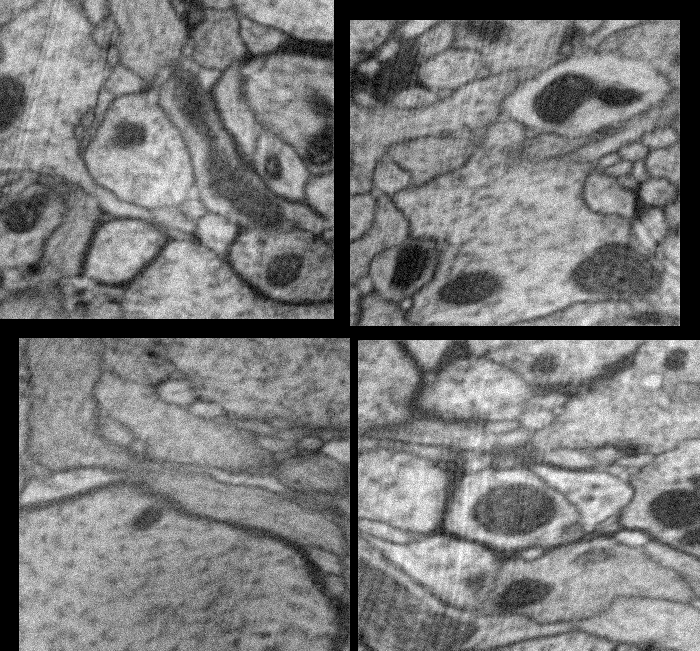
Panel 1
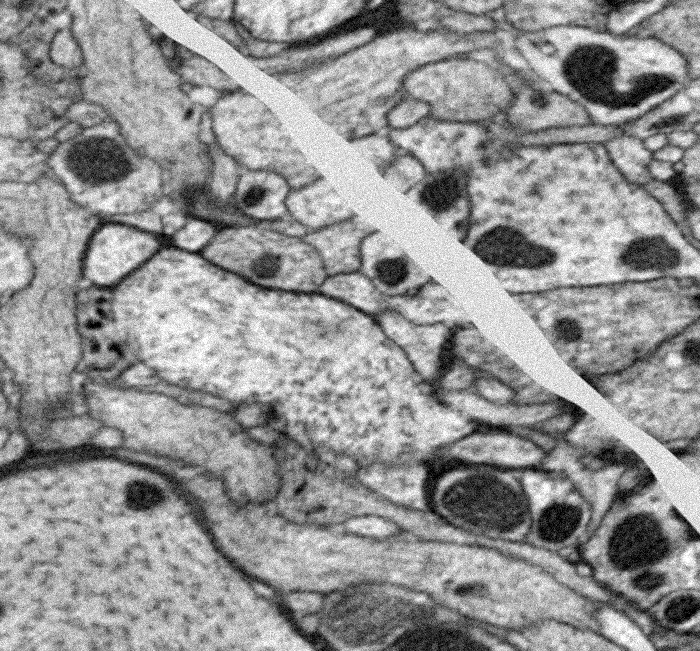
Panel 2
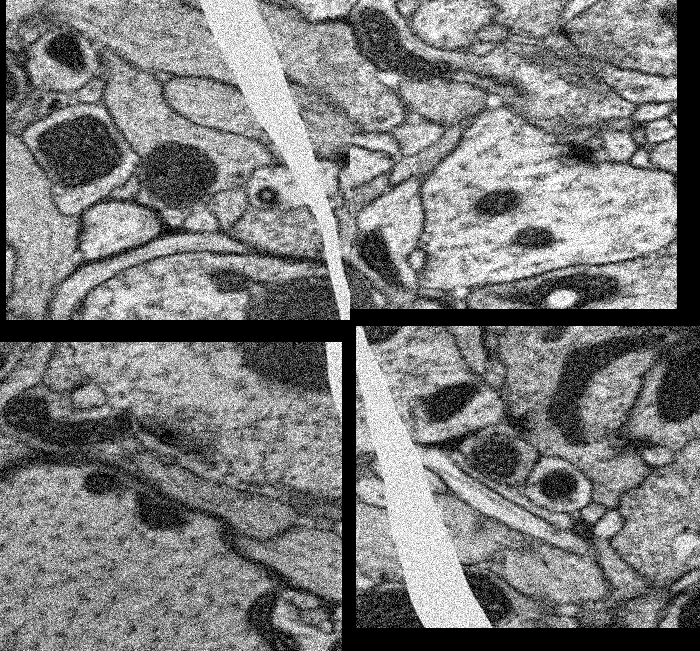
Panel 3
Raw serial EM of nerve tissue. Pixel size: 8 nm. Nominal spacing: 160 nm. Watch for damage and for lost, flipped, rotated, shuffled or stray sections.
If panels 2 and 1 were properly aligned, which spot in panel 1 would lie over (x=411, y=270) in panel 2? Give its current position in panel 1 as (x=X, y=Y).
(x=411, y=284)

